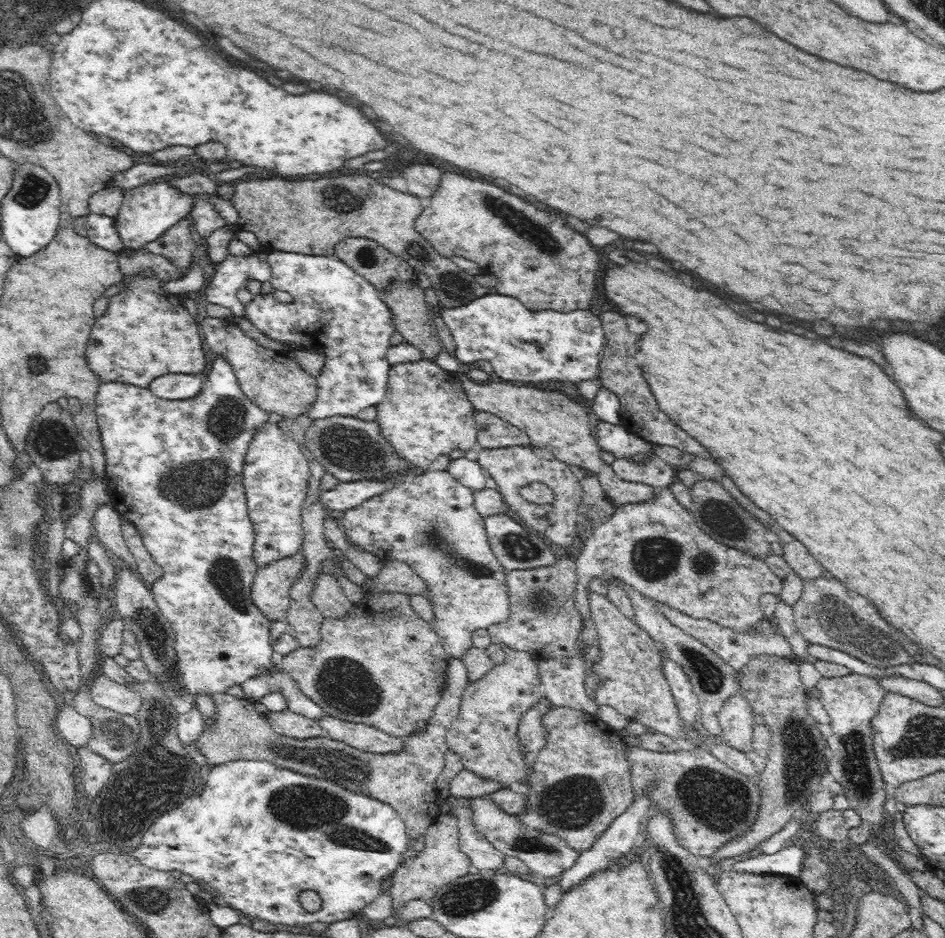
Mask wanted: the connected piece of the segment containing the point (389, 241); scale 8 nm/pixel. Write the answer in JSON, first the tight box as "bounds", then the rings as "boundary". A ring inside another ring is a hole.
{"bounds":[231,176,488,307],"boundary":[[[338,176],[338,178],[308,178],[308,182],[292,182],[292,178],[244,178],[243,182],[238,182],[237,180],[233,183],[235,190],[232,190],[231,202],[233,206],[237,209],[239,214],[238,220],[236,222],[235,228],[237,231],[247,230],[248,232],[253,232],[260,243],[264,246],[273,246],[274,251],[285,251],[298,254],[308,254],[308,255],[332,255],[334,254],[334,246],[338,244],[344,238],[367,238],[368,240],[373,240],[378,244],[382,245],[384,248],[388,249],[397,255],[398,258],[405,260],[408,264],[412,265],[414,269],[418,272],[426,273],[434,285],[433,289],[438,294],[439,299],[443,307],[458,307],[458,306],[468,306],[473,299],[480,298],[481,295],[488,294],[488,289],[477,284],[475,276],[467,274],[466,271],[452,262],[450,258],[444,258],[440,256],[431,245],[416,229],[415,220],[419,217],[423,210],[422,199],[413,196],[408,193],[403,193],[401,191],[396,192],[396,190],[390,190],[388,186],[382,186],[382,184],[372,184],[370,182],[372,178],[368,176]],[[300,194],[316,194],[316,198],[332,198],[332,206],[316,206],[316,202],[312,202],[312,206],[308,206],[308,202],[300,202]]]}

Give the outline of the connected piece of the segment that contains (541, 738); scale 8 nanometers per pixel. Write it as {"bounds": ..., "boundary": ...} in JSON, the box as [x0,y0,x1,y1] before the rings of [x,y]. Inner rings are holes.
{"bounds":[518,694,550,762],"boundary":[[[543,694],[541,700],[526,711],[520,719],[518,741],[522,743],[525,758],[530,759],[530,762],[544,748],[546,739],[541,718],[549,711],[550,706]]]}

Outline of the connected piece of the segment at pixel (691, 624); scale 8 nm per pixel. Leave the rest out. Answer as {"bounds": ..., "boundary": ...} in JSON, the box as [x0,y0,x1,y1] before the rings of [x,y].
{"bounds":[658,603,794,672],"boundary":[[[659,603],[658,606],[658,609],[671,620],[671,624],[678,626],[686,635],[696,638],[700,643],[710,648],[718,657],[722,658],[726,664],[737,672],[740,671],[741,668],[744,668],[752,658],[756,658],[756,656],[771,655],[789,659],[794,656],[787,639],[784,638],[780,632],[775,634],[775,629],[768,624],[767,620],[764,620],[760,626],[752,628],[750,632],[742,634],[741,632],[736,632],[733,628],[722,627],[720,624],[711,622],[708,619],[690,617],[682,613],[682,611],[663,605],[662,603]]]}

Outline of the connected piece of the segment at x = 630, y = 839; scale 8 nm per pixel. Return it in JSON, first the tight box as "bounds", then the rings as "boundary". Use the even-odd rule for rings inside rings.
{"bounds":[558,796,648,888],"boundary":[[[646,796],[635,798],[632,806],[629,806],[628,810],[624,811],[624,814],[620,814],[620,816],[612,822],[612,826],[598,838],[598,842],[594,844],[594,848],[579,854],[576,864],[560,874],[562,875],[562,879],[559,880],[558,883],[560,883],[562,887],[573,888],[591,874],[615,866],[614,860],[622,858],[624,853],[628,852],[628,850],[632,850],[632,846],[636,844],[636,836],[637,831],[640,830],[640,822],[645,818],[645,815],[648,814],[648,803],[648,797]]]}

